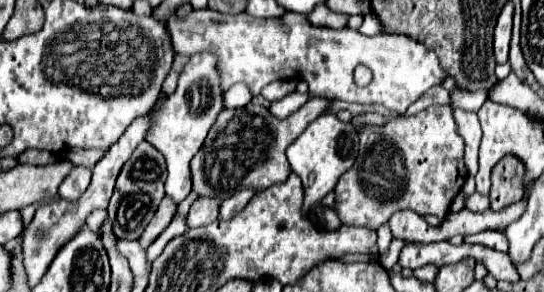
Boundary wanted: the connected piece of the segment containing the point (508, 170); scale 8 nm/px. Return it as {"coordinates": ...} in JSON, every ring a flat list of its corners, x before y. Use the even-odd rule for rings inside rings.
{"coordinates":[[505,158,495,166,495,174,491,174,491,210,499,212,507,208,509,204,515,204,521,200,521,180,523,180,523,168,515,158]]}

